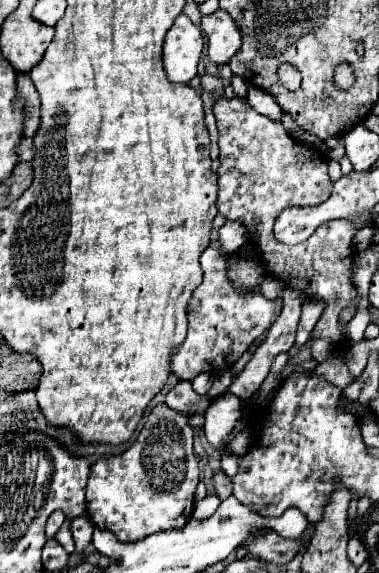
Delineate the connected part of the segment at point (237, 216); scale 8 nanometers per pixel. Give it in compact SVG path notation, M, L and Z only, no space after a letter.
M232 97L232 99L220 99L220 103L214 103L212 107L214 117L216 117L216 127L218 127L218 147L220 147L220 169L218 169L218 211L226 217L226 219L234 219L234 221L242 221L244 227L250 233L250 243L252 247L258 251L258 255L262 257L264 269L272 279L282 279L284 285L298 289L310 297L316 297L324 303L324 313L318 319L316 327L312 329L312 339L330 339L336 347L346 343L346 329L348 325L340 323L340 313L348 307L348 305L356 305L360 303L360 295L356 291L354 285L354 247L352 247L352 239L356 235L356 227L347 219L336 219L333 223L320 225L318 231L304 243L288 247L284 243L278 243L274 237L274 219L278 217L278 213L282 213L286 207L290 205L320 205L324 203L330 193L332 193L332 181L328 179L328 161L318 153L312 151L310 147L298 143L296 139L292 139L286 131L284 125L280 121L272 121L266 115L256 113L248 101L240 99L240 97Z

